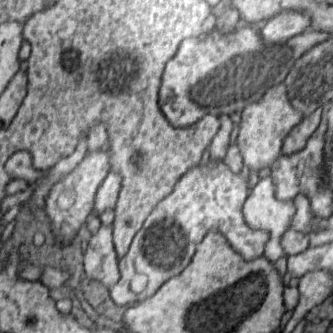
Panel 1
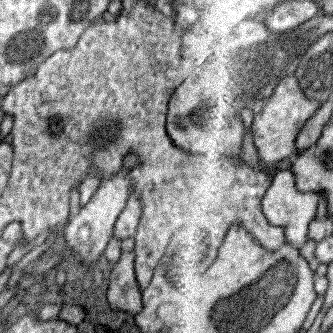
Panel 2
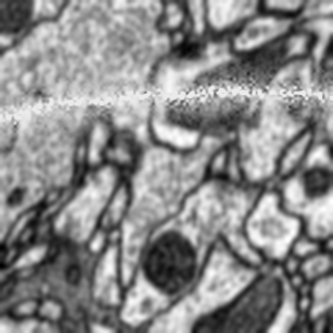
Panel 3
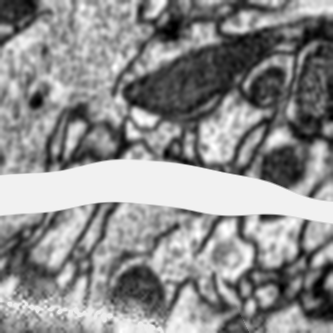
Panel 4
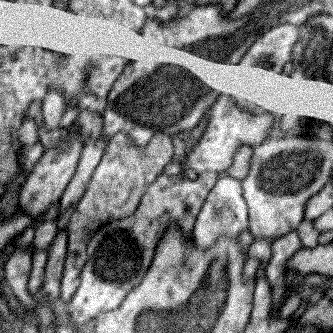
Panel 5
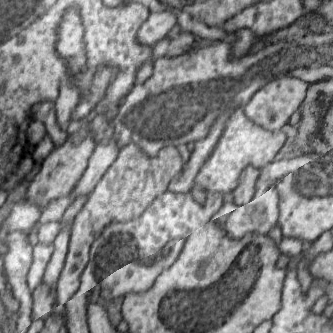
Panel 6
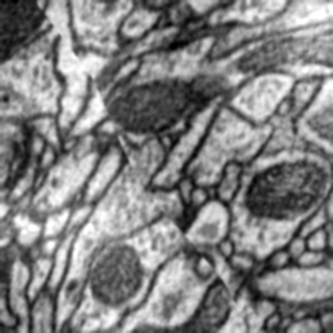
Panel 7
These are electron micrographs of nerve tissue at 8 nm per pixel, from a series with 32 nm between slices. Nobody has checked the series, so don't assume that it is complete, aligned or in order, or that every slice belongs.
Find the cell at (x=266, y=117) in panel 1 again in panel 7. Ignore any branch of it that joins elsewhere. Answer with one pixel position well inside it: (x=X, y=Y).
(x=231, y=139)

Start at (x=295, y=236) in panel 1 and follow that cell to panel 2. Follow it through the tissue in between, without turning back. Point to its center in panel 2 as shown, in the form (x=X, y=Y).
(x=320, y=229)

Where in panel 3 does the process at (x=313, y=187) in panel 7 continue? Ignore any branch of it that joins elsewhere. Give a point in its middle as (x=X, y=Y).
(x=321, y=190)

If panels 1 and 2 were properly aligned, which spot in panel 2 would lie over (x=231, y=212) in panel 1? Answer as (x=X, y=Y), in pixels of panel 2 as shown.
(x=251, y=206)

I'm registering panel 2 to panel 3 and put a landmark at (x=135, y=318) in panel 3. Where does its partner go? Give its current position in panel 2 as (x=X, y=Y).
(x=152, y=323)

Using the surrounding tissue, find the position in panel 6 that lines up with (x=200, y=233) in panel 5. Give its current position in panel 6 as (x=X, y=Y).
(x=231, y=229)

